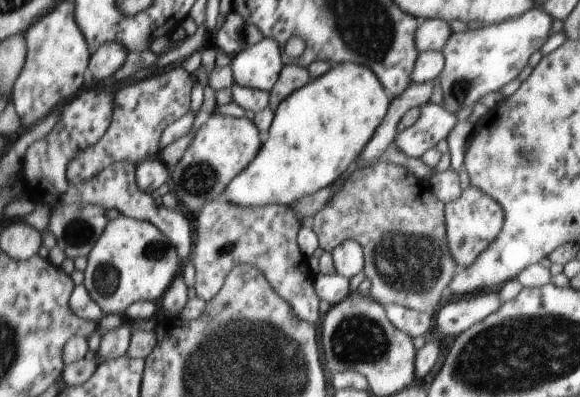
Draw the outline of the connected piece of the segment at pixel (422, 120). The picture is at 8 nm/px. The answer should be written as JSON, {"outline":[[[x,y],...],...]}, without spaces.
{"outline":[[[428,101],[419,108],[418,119],[393,139],[394,147],[406,157],[420,157],[426,150],[434,148],[457,123],[456,116],[444,111],[441,104]]]}

